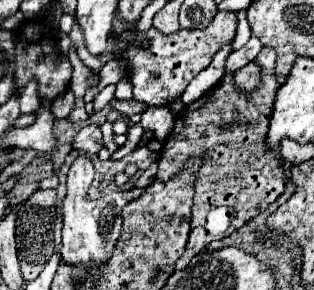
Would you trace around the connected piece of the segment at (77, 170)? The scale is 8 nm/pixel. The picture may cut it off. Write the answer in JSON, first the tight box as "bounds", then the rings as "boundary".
{"bounds":[63,155,147,263],"boundary":[[[79,155],[67,173],[67,195],[63,199],[63,259],[67,263],[91,263],[91,261],[107,261],[111,257],[111,251],[115,247],[115,241],[119,239],[121,231],[121,209],[125,203],[137,199],[137,195],[143,195],[147,187],[131,187],[127,191],[116,191],[101,199],[89,201],[87,189],[93,181],[93,165],[89,157]]]}

